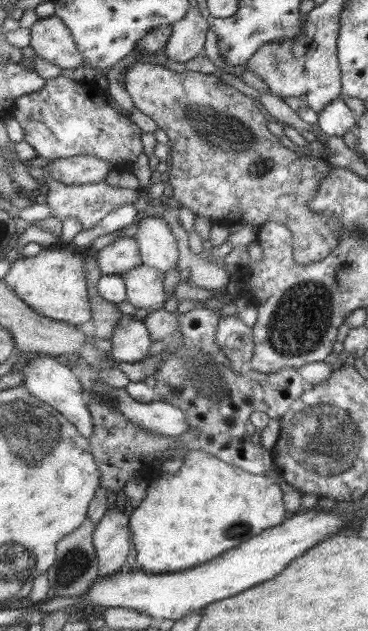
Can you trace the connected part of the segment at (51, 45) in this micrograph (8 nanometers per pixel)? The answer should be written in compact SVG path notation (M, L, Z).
M57 16L38 19L29 28L29 45L39 59L59 69L84 67L85 62L77 52L75 43L65 24Z

